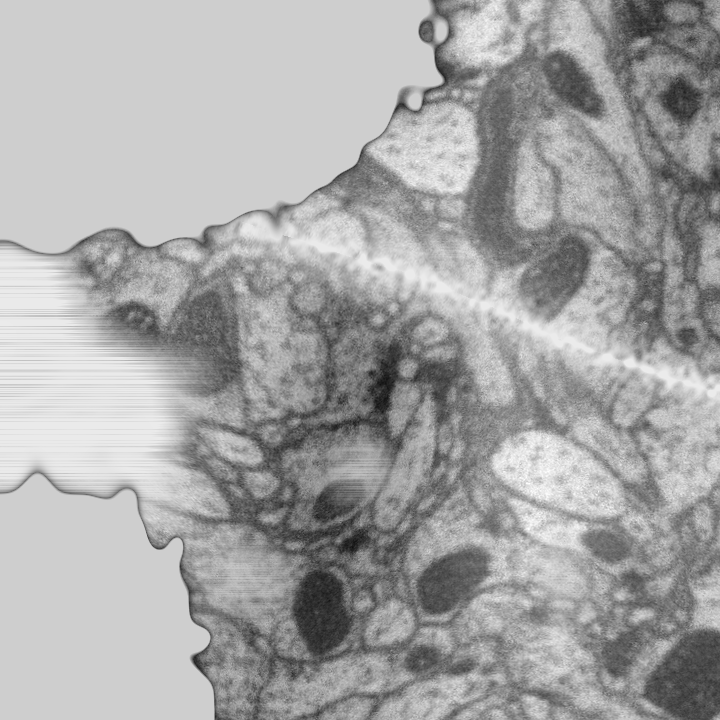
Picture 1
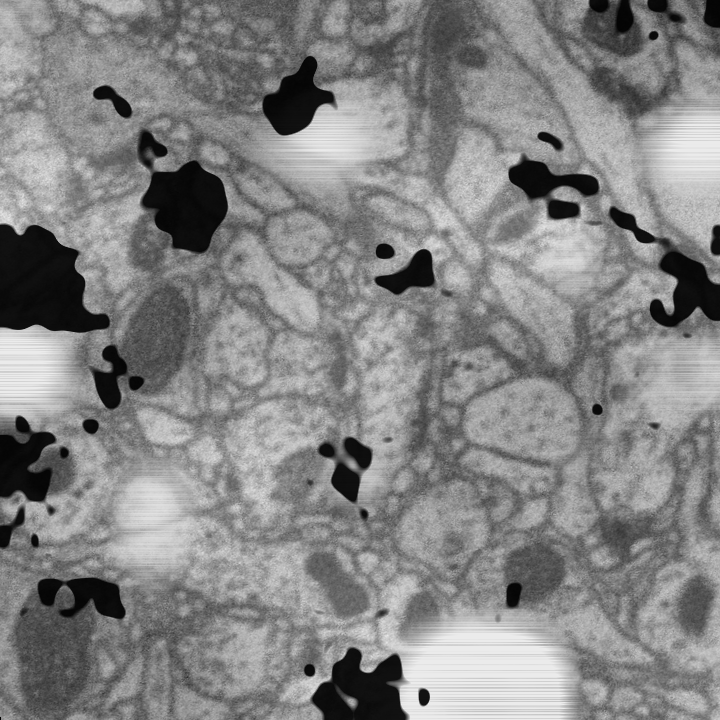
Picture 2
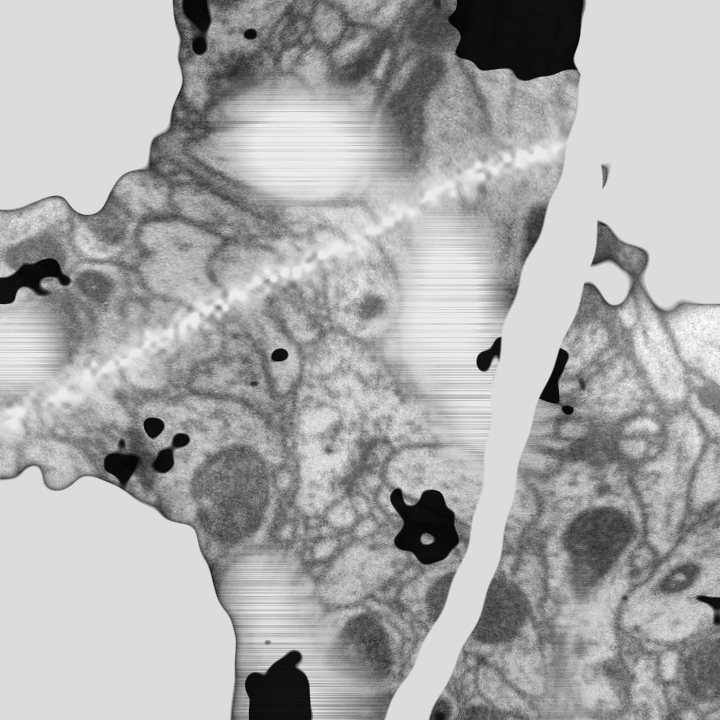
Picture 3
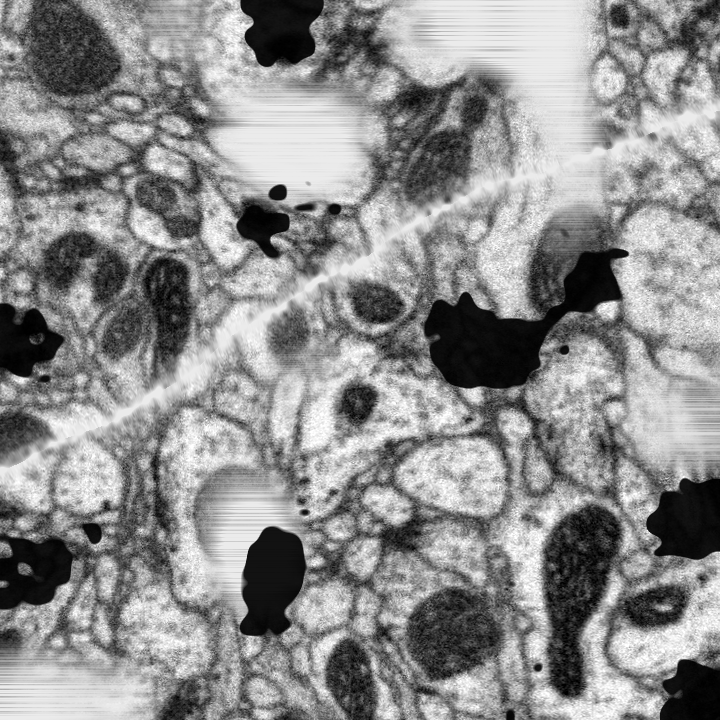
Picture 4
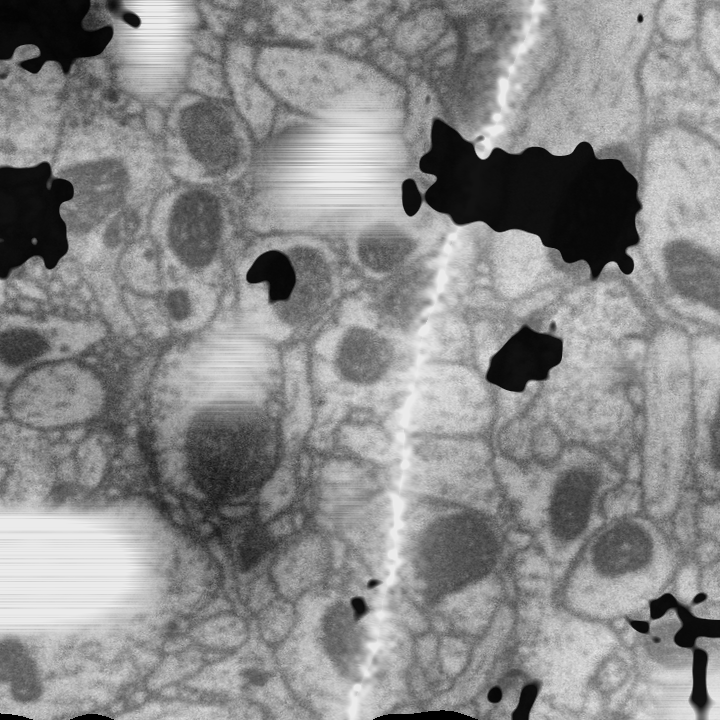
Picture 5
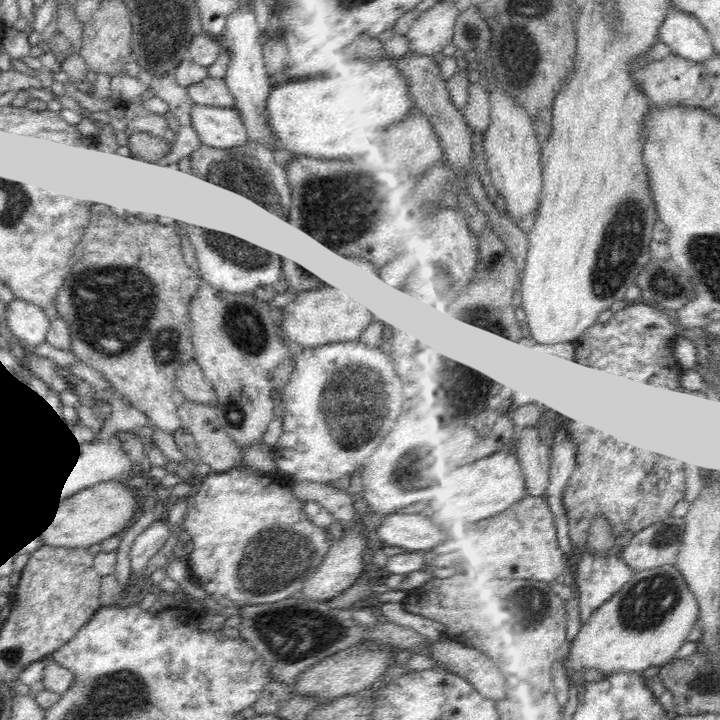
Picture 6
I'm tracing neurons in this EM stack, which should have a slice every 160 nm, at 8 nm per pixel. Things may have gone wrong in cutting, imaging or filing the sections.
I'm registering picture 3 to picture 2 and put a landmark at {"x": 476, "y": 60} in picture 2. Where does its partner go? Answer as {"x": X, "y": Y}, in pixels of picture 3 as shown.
{"x": 452, "y": 83}

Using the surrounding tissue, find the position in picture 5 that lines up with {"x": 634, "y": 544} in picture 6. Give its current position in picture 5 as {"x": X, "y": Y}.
{"x": 588, "y": 498}

